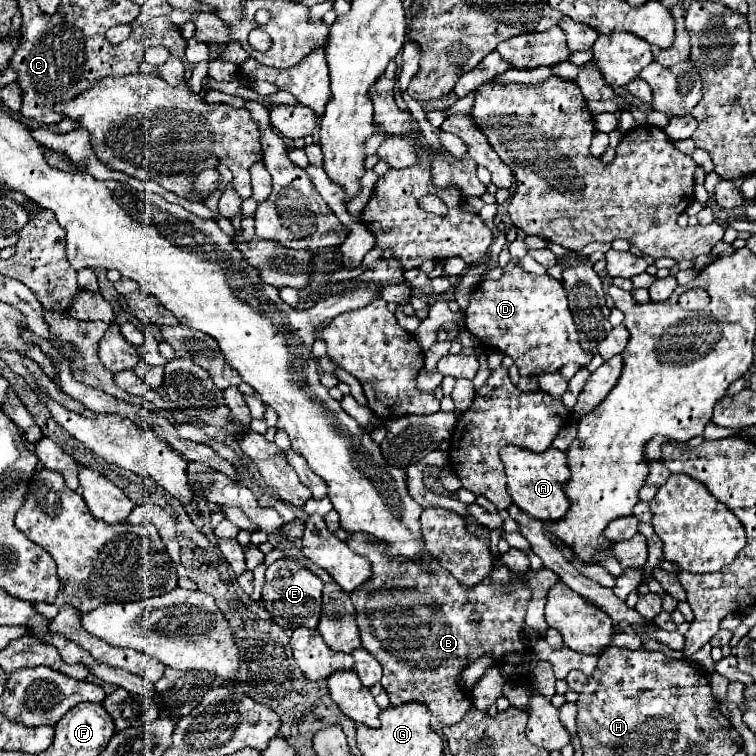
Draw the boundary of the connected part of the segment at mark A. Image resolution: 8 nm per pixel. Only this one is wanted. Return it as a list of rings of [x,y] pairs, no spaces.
[[[503,447],[501,461],[507,473],[507,491],[517,507],[523,513],[539,519],[539,521],[559,521],[571,507],[569,497],[565,497],[565,485],[571,479],[571,471],[567,467],[567,457],[563,451],[549,447],[543,453],[531,453],[521,447]]]

